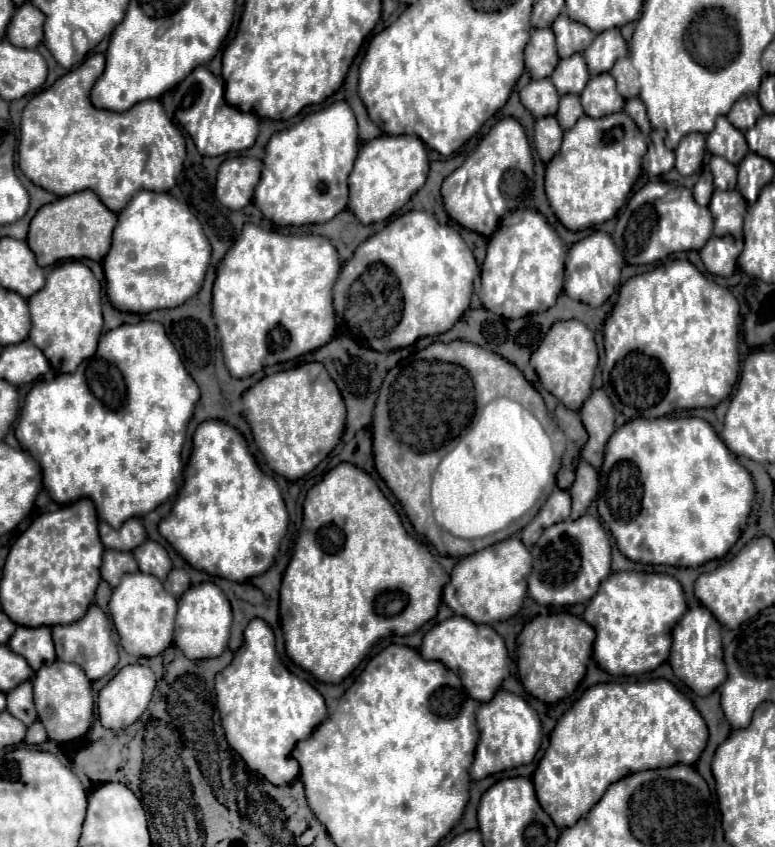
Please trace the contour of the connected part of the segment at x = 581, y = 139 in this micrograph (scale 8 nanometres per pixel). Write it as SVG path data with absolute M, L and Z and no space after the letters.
M626 112L606 118L582 116L574 128L564 132L560 152L546 166L544 188L558 220L568 230L578 232L614 218L640 176L640 160L646 148L642 132Z

